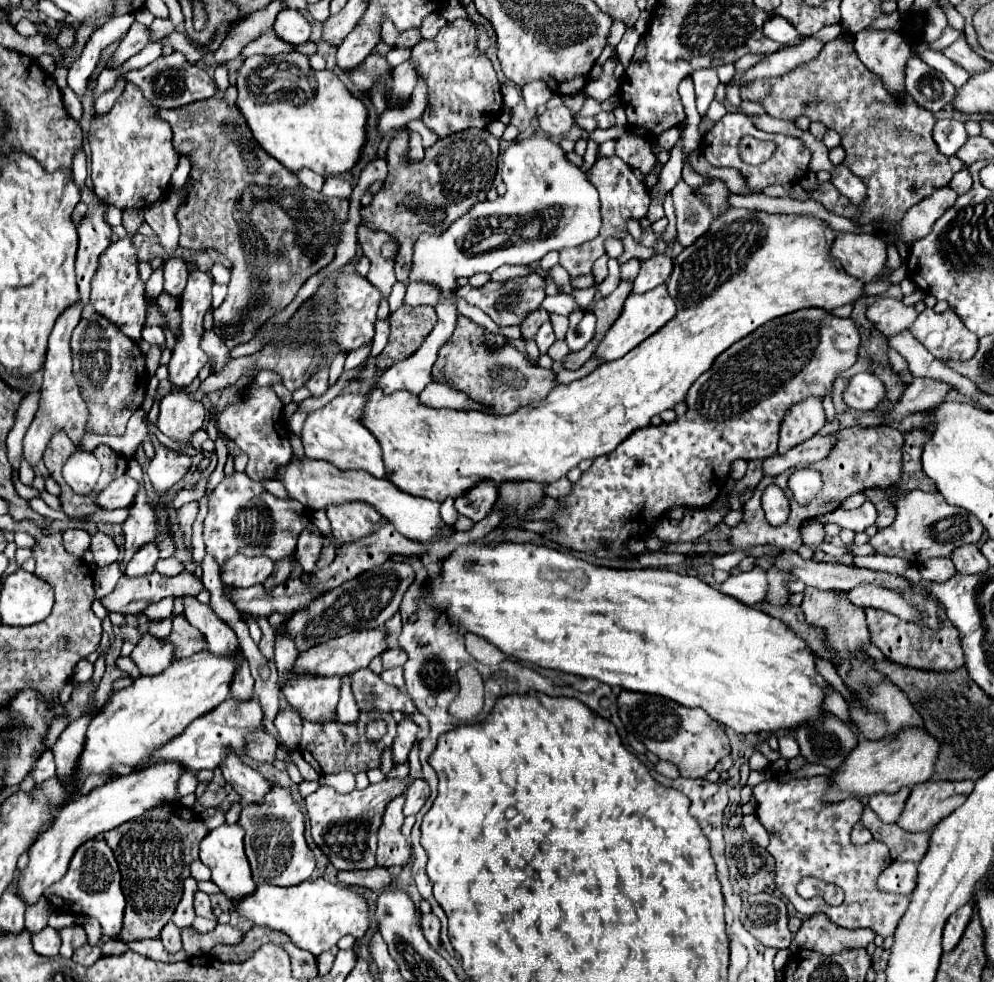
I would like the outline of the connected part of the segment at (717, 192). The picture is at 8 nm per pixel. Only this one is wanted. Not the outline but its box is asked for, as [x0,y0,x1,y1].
[693,179,729,217]

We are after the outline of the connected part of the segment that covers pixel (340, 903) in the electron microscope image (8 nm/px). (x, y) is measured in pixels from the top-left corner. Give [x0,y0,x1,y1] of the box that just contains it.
[233,879,369,957]

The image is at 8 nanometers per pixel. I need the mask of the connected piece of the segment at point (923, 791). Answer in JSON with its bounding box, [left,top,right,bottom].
[897,779,973,831]

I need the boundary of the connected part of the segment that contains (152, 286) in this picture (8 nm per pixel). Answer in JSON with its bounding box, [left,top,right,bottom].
[147,267,163,299]

